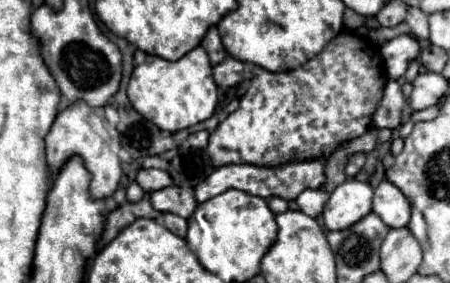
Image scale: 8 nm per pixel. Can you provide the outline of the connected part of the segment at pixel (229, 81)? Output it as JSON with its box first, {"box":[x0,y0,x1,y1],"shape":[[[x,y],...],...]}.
{"box":[214,55,244,89],"shape":[[[228,55],[222,63],[214,67],[214,81],[220,89],[230,89],[242,81],[242,71],[244,71],[244,63]]]}

